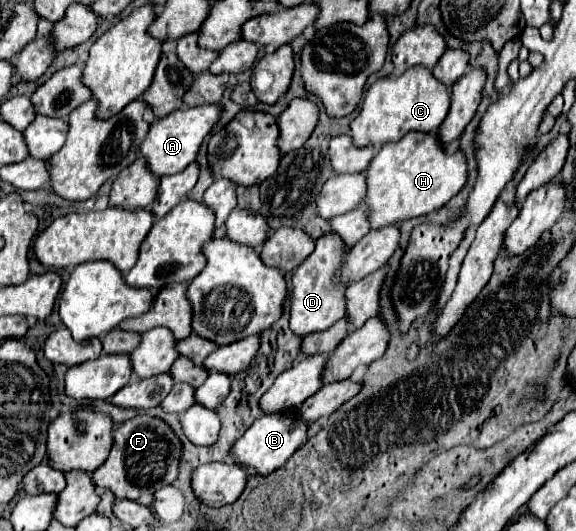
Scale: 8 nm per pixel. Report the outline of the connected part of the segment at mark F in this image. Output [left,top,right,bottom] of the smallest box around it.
[91,412,181,500]

